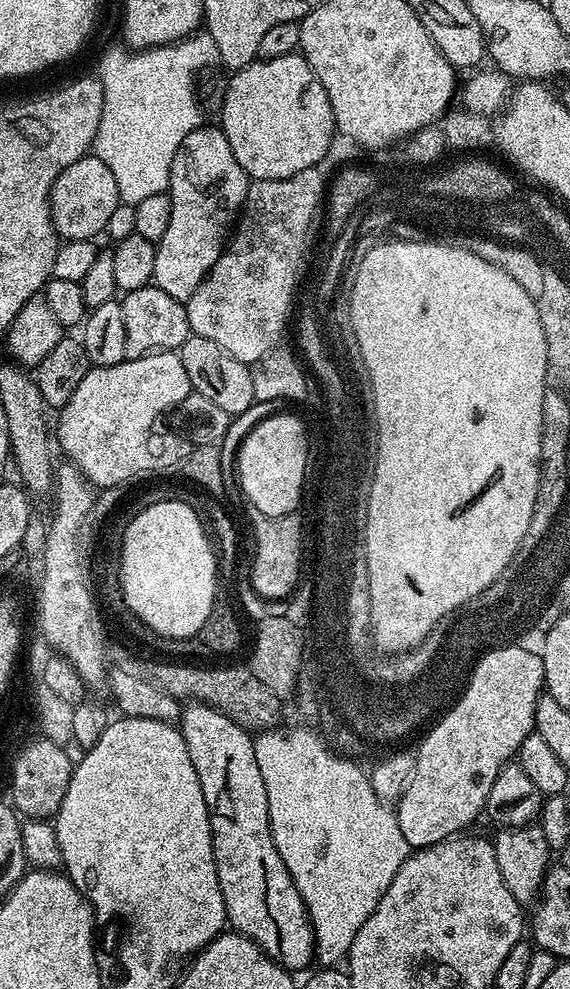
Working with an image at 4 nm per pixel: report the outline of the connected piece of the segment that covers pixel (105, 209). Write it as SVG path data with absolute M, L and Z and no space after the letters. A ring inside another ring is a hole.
M95 154L83 156L74 166L62 170L52 187L52 221L57 236L64 240L90 240L104 232L110 214L121 203L110 166Z

